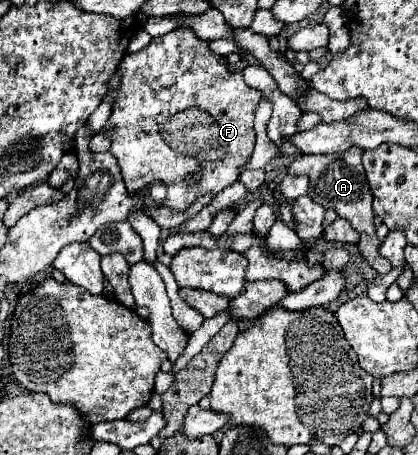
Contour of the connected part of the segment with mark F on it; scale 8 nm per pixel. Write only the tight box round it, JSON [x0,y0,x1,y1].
[102,28,262,212]

